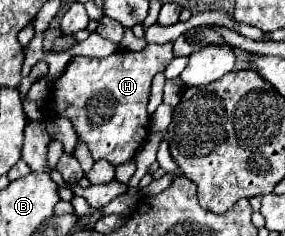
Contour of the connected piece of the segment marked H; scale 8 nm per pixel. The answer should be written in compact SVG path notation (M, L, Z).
M173 42L147 44L139 52L119 50L107 58L77 56L67 64L59 80L55 80L51 100L47 102L47 116L69 118L77 136L89 146L93 160L105 158L113 166L125 164L135 158L147 138L151 80L163 72L173 58Z

